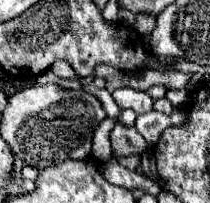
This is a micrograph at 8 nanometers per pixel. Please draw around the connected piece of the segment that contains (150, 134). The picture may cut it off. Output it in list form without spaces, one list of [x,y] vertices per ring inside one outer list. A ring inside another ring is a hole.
[[[176,109],[174,115],[162,115],[158,111],[146,113],[146,115],[138,115],[136,117],[136,129],[138,133],[146,139],[148,147],[152,149],[152,145],[156,145],[156,141],[160,141],[160,133],[168,127],[168,125],[182,125],[186,119],[186,113]]]

